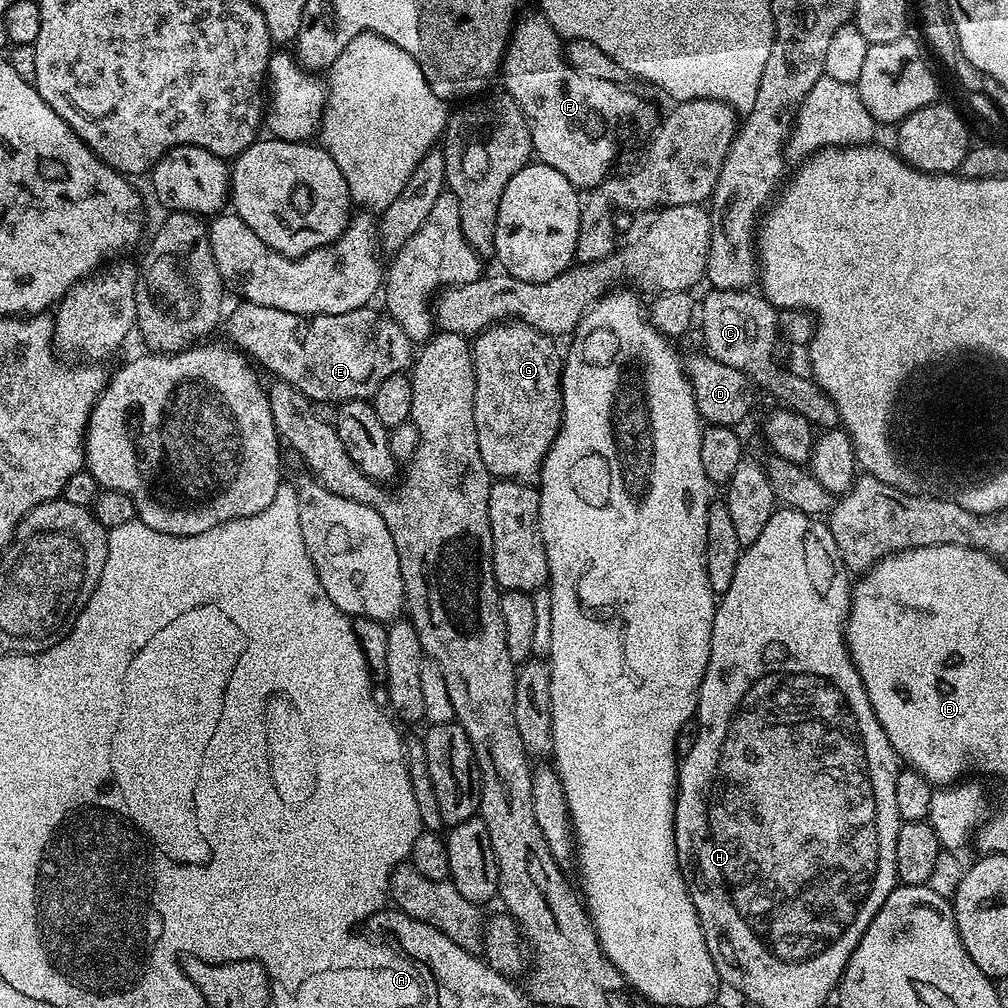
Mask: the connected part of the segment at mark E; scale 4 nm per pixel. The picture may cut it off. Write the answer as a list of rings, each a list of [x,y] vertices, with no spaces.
[[[240,302],[236,309],[229,311],[226,316],[226,324],[228,320],[228,334],[232,338],[231,343],[236,345],[243,353],[246,353],[257,365],[262,364],[277,379],[285,380],[290,386],[294,386],[303,396],[317,405],[333,404],[338,406],[346,400],[366,400],[371,401],[372,395],[378,390],[378,386],[382,386],[382,382],[386,382],[386,378],[390,378],[394,374],[404,372],[405,369],[413,363],[414,360],[414,341],[406,334],[406,330],[402,330],[402,326],[398,326],[398,322],[394,322],[392,317],[383,311],[375,312],[375,307],[359,308],[358,310],[350,310],[346,314],[326,314],[325,316],[299,316],[298,314],[290,314],[286,310],[274,310],[274,306],[258,306],[257,304],[249,304]]]

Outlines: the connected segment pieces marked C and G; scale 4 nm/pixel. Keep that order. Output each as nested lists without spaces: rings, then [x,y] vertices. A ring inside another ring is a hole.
[[[709,289],[698,306],[698,324],[702,326],[702,338],[707,355],[742,370],[757,389],[764,389],[793,412],[798,412],[820,430],[839,427],[840,415],[833,400],[820,388],[819,384],[807,375],[790,370],[784,371],[774,361],[774,344],[779,339],[777,316],[779,311],[765,297],[751,289],[722,291]]]
[[[519,322],[493,324],[475,337],[472,344],[472,365],[476,371],[474,426],[478,430],[478,450],[482,450],[482,462],[486,462],[486,470],[494,478],[518,480],[531,485],[539,481],[544,459],[556,441],[564,417],[564,399],[560,389],[562,352],[556,349],[556,344],[553,337]]]

